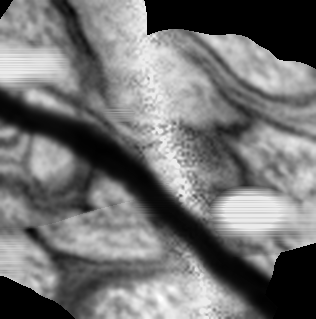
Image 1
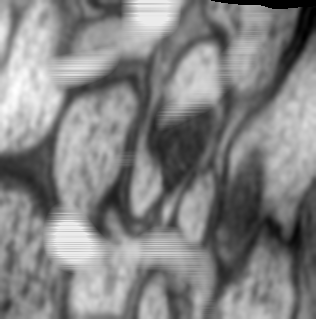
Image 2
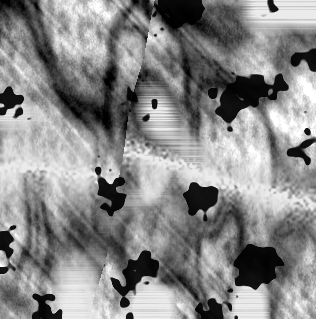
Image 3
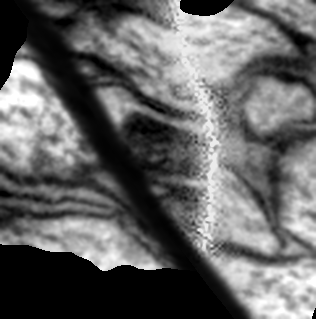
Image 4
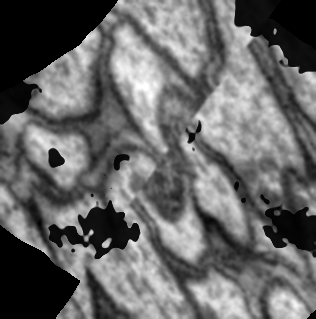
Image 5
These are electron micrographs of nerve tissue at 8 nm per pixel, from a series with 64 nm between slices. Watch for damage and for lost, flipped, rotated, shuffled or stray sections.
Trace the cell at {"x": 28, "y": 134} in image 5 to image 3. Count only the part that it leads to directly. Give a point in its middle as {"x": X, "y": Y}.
{"x": 254, "y": 60}

